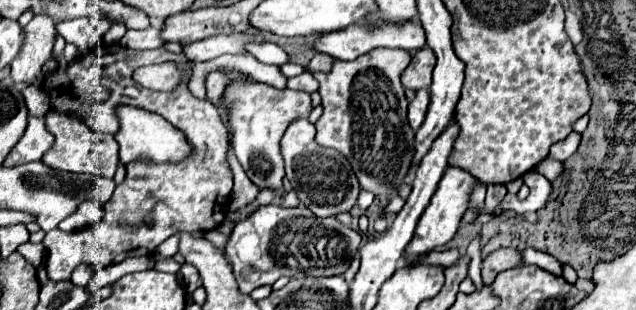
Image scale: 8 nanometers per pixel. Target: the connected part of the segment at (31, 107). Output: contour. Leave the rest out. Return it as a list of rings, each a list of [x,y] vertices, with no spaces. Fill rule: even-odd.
[[[32,84],[32,86],[26,86],[22,90],[22,96],[26,100],[26,108],[28,108],[28,114],[30,116],[44,116],[46,114],[46,108],[50,108],[50,104],[46,102],[46,90],[38,84]]]

